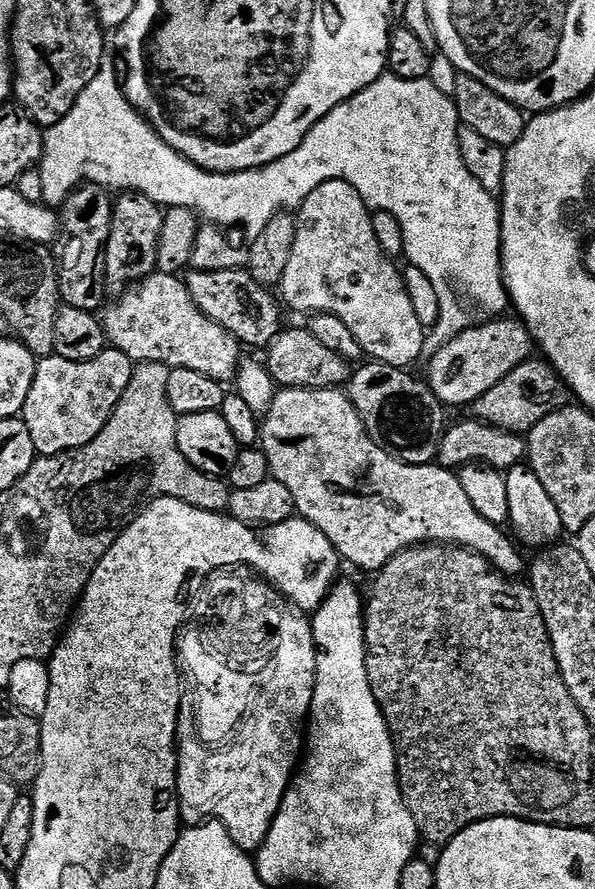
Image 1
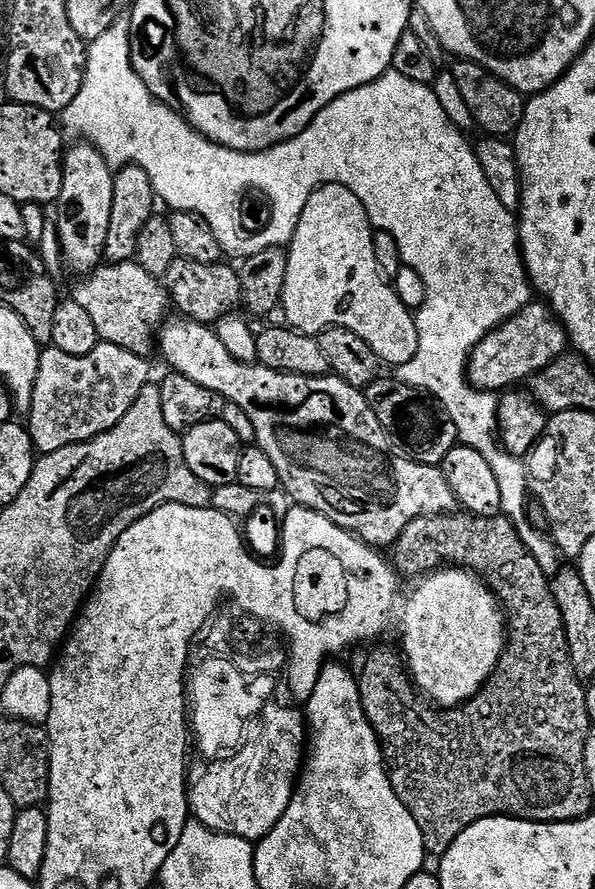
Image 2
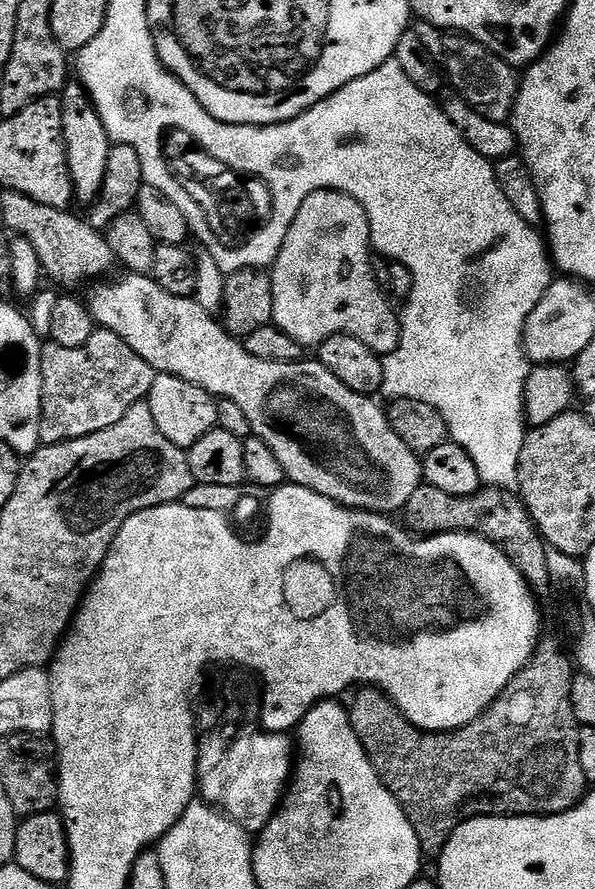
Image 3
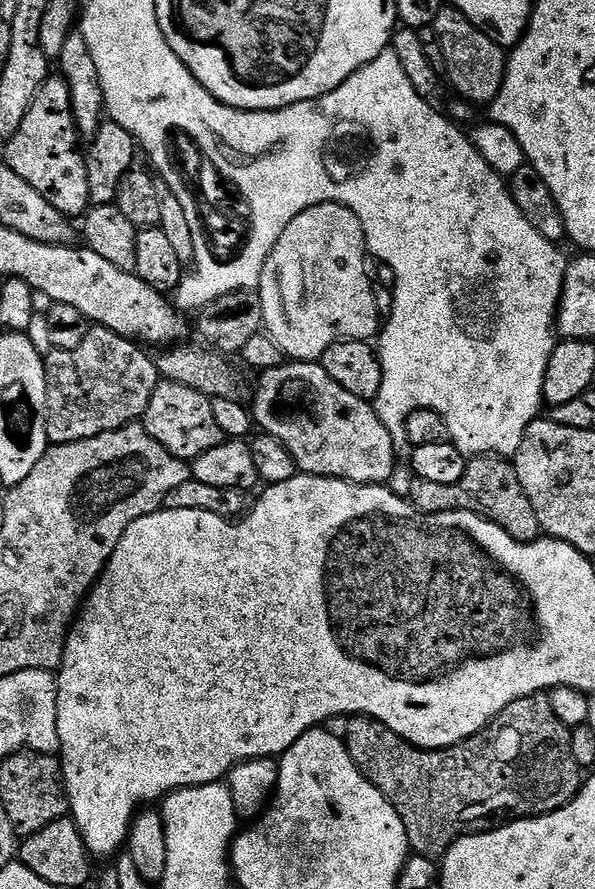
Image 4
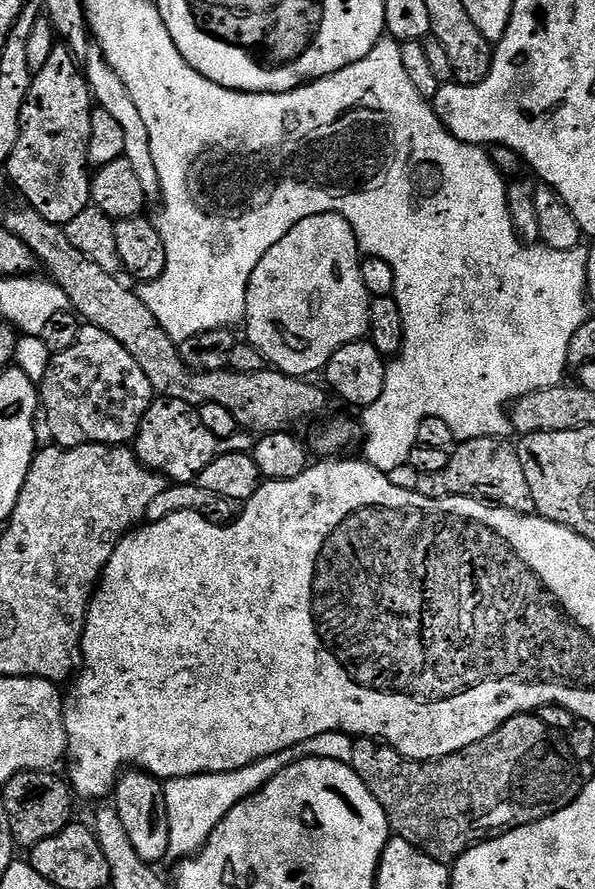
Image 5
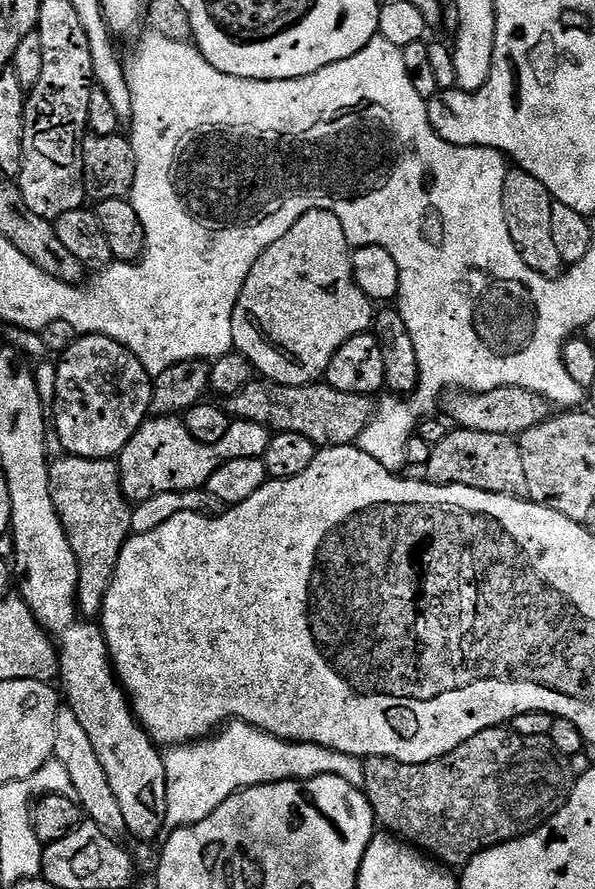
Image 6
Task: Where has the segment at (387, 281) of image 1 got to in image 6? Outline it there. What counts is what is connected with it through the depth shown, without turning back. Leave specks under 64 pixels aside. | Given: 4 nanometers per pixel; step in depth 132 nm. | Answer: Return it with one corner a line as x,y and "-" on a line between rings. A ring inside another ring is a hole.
310,210
310,214
302,214
302,218
254,262
234,306
232,333
235,351
250,358
263,379
282,386
315,384
327,373
334,354
338,354
346,341
365,335
373,327
374,304
352,276
352,253
341,220
330,210

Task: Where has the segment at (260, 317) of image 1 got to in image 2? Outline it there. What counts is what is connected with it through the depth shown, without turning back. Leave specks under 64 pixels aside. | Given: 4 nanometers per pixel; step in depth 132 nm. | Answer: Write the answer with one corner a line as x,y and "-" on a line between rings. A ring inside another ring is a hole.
178,258
172,263
170,270
166,270
162,283
168,289
171,307
175,311
177,308
181,317
212,326
217,320
235,313
241,307
242,286
239,271
224,263
208,264

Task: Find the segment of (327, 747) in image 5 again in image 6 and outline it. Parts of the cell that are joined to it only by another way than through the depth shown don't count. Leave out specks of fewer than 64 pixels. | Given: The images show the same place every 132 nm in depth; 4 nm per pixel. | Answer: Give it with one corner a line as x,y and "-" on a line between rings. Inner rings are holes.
236,718
225,723
211,738
178,744
163,753
166,766
166,825
175,830
210,818
226,798
243,788
283,780
309,780
319,776
346,778
360,786
364,782
364,760
317,744
283,740

